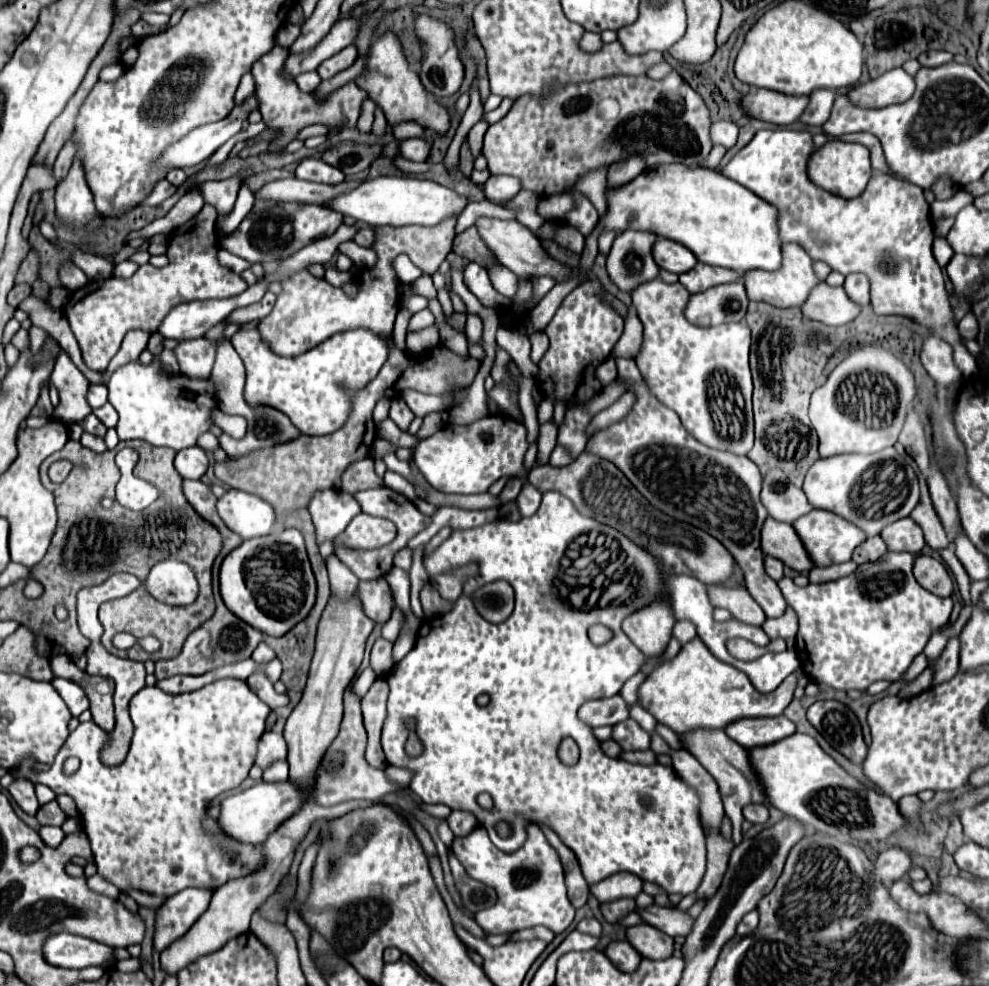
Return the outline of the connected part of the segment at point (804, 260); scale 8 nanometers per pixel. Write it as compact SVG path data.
M782 243L780 269L776 269L776 271L752 269L752 271L744 273L744 285L746 285L748 297L752 301L764 301L764 303L774 305L774 307L800 307L816 283L818 283L818 279L814 277L814 271L812 271L812 259L796 243Z

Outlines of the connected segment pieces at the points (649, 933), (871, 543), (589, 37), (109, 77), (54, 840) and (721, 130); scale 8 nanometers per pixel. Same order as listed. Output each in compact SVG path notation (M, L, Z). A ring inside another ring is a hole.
M646 923L628 927L626 939L642 957L648 957L648 959L666 959L672 955L672 949L674 949L674 939L670 935Z
M876 535L876 537L870 537L870 539L862 541L862 543L856 547L856 551L854 551L854 555L852 555L852 561L858 563L858 565L868 563L868 561L878 561L878 557L882 557L884 551L888 551L888 549L886 549L882 537Z
M584 33L584 37L580 39L580 47L584 49L584 51L598 51L598 49L602 49L602 41L600 41L600 35L596 35L596 33Z
M110 65L104 67L100 73L100 81L116 81L124 73L124 65Z
M40 827L38 835L40 835L40 839L46 841L46 845L50 845L50 847L56 847L56 845L64 839L64 831L62 831L60 827Z
M730 121L712 123L712 141L714 143L720 143L726 149L730 149L736 145L736 139L738 139L738 127L734 123L730 123Z

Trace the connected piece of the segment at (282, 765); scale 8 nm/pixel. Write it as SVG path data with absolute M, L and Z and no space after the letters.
M280 759L280 761L274 761L272 765L268 765L264 769L264 781L284 781L288 779L288 765L286 765L286 759Z

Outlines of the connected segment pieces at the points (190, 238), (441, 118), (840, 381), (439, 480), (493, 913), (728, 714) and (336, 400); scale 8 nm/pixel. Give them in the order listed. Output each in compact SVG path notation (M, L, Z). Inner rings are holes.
M204 205L202 211L172 231L168 243L170 263L162 269L152 267L150 263L138 267L130 279L104 279L90 281L86 287L70 293L70 299L64 307L64 315L78 339L82 357L92 371L102 373L110 359L118 353L124 335L130 329L140 329L146 333L156 333L162 319L170 313L172 307L188 303L194 299L224 299L244 291L246 281L218 263L218 231L216 231L216 209Z
M392 33L380 37L372 43L370 53L368 53L368 67L360 77L356 77L356 83L362 85L370 93L370 99L384 111L390 127L394 127L402 121L416 121L418 125L438 133L440 137L444 137L448 133L450 121L452 121L448 109L442 107L440 103L436 103L436 99L424 89L420 77L414 71L410 71L408 61L402 53L402 47Z
M876 347L854 349L810 399L810 421L818 433L820 457L876 453L894 445L914 393L914 375L892 353Z
M452 271L452 287L454 291L462 297L466 303L468 311L478 315L484 323L484 337L482 337L482 349L486 353L482 367L474 379L474 383L466 389L466 397L462 403L454 405L448 411L448 425L452 427L442 427L438 433L432 437L424 439L418 443L414 449L414 463L418 471L424 475L424 479L440 493L486 493L492 483L496 483L500 477L522 477L524 475L524 453L528 449L526 443L526 429L520 421L510 419L510 417L486 417L490 415L488 411L488 395L484 391L484 379L488 377L494 357L496 357L496 329L500 325L498 311L496 309L486 309L480 305L476 297L466 289L462 281L462 271ZM480 419L480 421L476 421ZM470 423L470 425L466 425ZM464 425L464 427L460 427Z
M528 825L526 845L516 853L504 853L492 845L486 829L476 827L466 837L456 837L452 841L454 855L476 881L494 887L498 901L490 911L480 911L474 915L476 923L490 935L510 935L514 931L544 925L554 935L562 933L574 919L574 907L568 901L564 885L564 869L558 859L558 853L548 845L544 833L538 825Z
M694 637L692 641L682 645L680 653L674 659L654 667L654 671L638 689L638 701L658 723L668 725L674 733L682 735L698 727L724 729L728 723L742 717L782 715L794 697L796 685L798 673L792 673L780 683L776 691L762 695L752 687L750 679L742 671L718 661L708 651L708 647L698 637Z
M256 327L250 331L238 331L232 337L232 345L246 365L248 405L270 405L290 415L294 427L304 435L328 435L338 431L352 411L352 395L364 389L388 359L384 339L366 329L332 335L298 357L280 357L272 353L260 341Z

